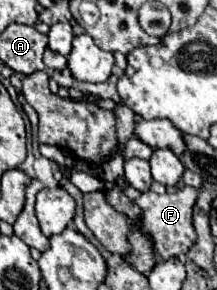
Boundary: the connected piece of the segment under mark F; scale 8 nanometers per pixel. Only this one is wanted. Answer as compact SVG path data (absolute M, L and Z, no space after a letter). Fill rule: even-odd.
M185 186L183 190L165 192L165 194L155 194L153 190L147 190L139 198L133 200L141 210L139 228L143 230L145 236L149 236L153 240L153 250L155 250L157 262L163 262L163 260L175 258L179 254L185 254L193 246L197 234L193 230L191 214L193 214L193 206L197 202L197 194L199 194L199 190L193 190L191 186Z

